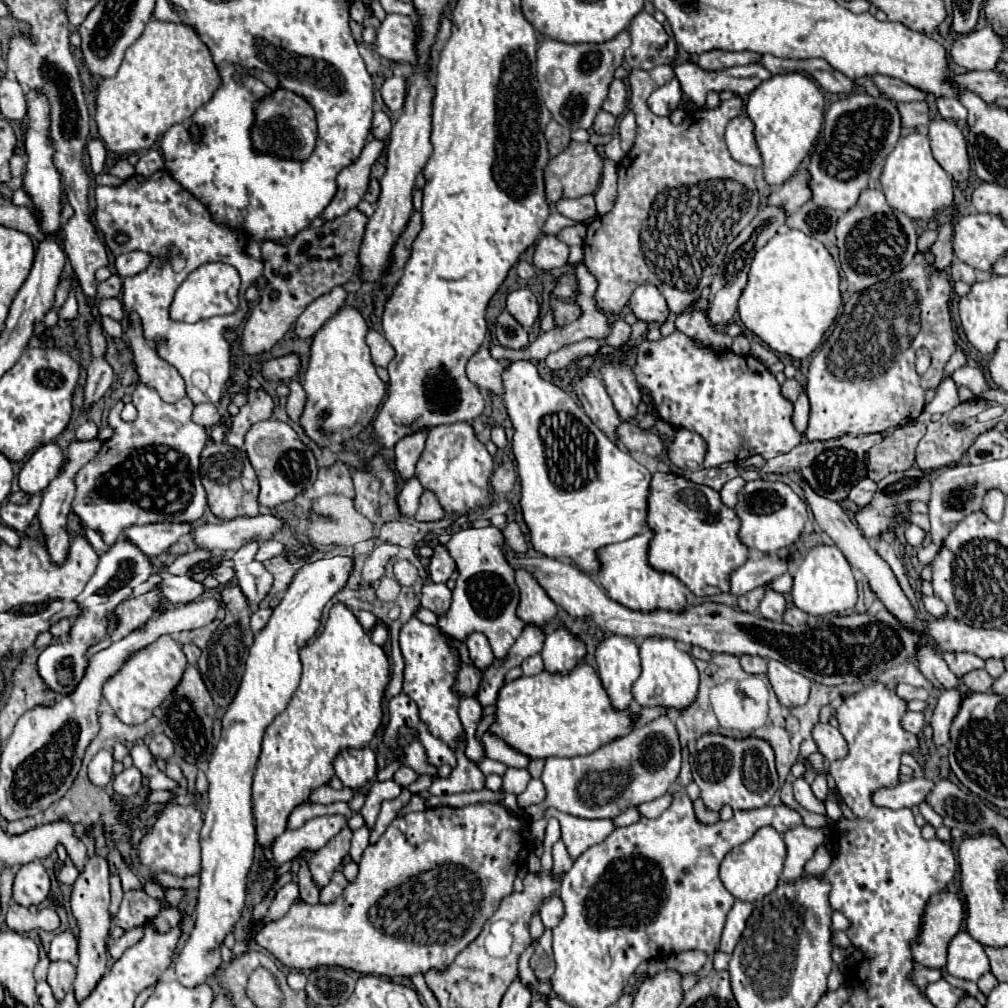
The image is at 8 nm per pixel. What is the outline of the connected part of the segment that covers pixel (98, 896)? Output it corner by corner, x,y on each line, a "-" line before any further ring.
92,856
86,860
84,870
80,872
78,880
72,886
72,898
70,908
78,922
80,934
80,946
78,946
78,966
76,966
76,980
74,980
74,994
78,1004
90,996
90,992
98,986
98,980
106,974
106,962
108,962
108,950
106,950
106,938
110,930
110,914
108,914
108,902
110,902
110,890
108,890
108,862
102,856

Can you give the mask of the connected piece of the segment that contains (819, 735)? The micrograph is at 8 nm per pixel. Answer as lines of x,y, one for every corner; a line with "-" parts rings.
818,722
818,724
814,726
814,730
812,730
812,738
814,738
818,750
820,750
830,762
840,760
840,758
846,756
846,752
848,752
848,744
846,744
846,740
842,738
840,730
834,728
834,726
830,726
830,724

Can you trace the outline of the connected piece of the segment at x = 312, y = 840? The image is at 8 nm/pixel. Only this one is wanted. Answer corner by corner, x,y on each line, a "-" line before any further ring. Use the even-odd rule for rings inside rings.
320,816
308,820
298,830
286,830
272,848
278,864
290,862
302,850
320,850
330,838
334,838
346,824
346,816

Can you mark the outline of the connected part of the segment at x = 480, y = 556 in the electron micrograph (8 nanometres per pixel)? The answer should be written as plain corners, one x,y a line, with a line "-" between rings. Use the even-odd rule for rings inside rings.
516,522
506,524
506,528
500,532
494,526
488,528
466,528
456,532
450,542
446,544
450,556
454,558
458,566
458,580
456,588
452,594
452,606
446,616
438,618
438,626
464,641
464,636
472,632
482,632
488,636
490,646
494,650
496,658
504,658
510,646
514,644
514,638
520,636
524,622
516,616
516,606
518,606
518,588
514,582
514,570
508,566
504,558
504,540
506,546
516,553
517,556
526,556
526,540
-
504,534
504,536
502,536

